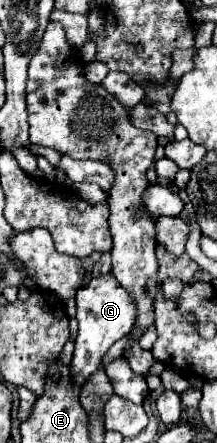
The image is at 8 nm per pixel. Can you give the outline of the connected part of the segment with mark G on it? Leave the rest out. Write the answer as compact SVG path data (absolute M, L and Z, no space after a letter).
M111 272L99 278L91 278L89 284L77 290L77 320L79 332L75 338L75 354L71 360L71 378L83 384L99 366L107 350L123 336L127 336L135 324L135 298L127 292Z

